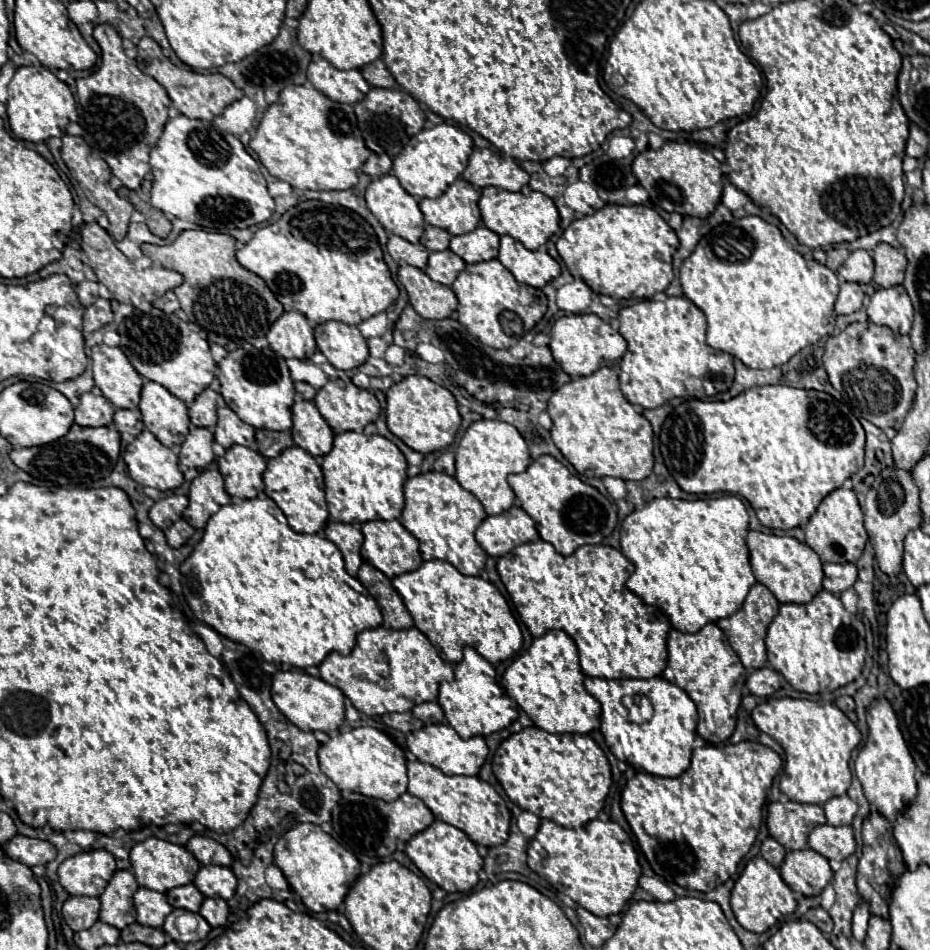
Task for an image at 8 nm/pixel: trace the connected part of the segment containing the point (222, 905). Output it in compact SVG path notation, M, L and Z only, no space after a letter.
M204 898L200 906L200 916L210 924L210 926L222 926L226 924L228 918L228 904L222 898Z

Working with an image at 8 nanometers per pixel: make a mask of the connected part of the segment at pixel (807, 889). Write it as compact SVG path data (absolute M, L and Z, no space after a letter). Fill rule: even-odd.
M812 848L788 852L780 866L782 880L804 896L818 896L826 884L832 880L832 870L828 860L814 852Z

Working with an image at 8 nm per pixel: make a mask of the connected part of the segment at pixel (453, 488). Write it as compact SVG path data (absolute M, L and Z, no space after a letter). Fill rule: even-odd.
M426 472L408 478L404 484L406 504L402 510L402 526L420 542L420 556L424 560L446 560L464 576L478 576L486 562L486 552L478 546L474 532L486 518L478 498L464 490L456 478L444 472Z

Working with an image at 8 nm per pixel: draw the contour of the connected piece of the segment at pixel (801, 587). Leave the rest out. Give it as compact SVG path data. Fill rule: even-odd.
M748 532L746 538L748 550L750 550L750 564L756 580L764 584L778 602L794 602L794 604L806 604L810 602L820 590L822 590L822 562L814 550L810 550L806 544L798 542L792 536L776 536L776 534L762 534L762 532Z

